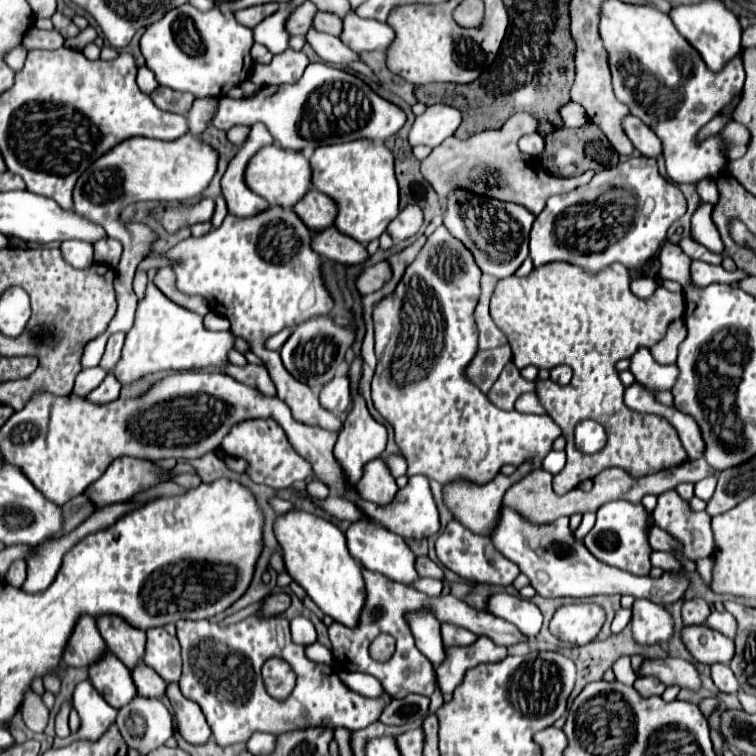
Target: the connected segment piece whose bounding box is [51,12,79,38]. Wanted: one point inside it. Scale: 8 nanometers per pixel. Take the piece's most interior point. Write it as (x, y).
(61, 23)

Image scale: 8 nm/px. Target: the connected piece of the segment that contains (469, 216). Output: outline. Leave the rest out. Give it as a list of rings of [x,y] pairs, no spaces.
[[[455,188],[447,194],[447,210],[443,216],[443,224],[447,226],[447,230],[473,252],[481,272],[493,274],[497,278],[513,276],[529,256],[527,244],[533,220],[535,216],[521,204],[501,202],[461,188]]]

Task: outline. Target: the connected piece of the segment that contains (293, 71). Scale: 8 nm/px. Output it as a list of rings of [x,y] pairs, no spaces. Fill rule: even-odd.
[[[285,50],[267,64],[255,64],[251,72],[251,82],[257,86],[267,86],[267,84],[293,84],[301,78],[305,66],[309,64],[307,56],[303,52],[295,50]]]

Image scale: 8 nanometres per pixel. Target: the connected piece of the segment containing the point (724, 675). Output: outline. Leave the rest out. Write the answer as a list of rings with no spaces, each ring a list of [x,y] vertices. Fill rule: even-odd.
[[[719,662],[711,664],[711,678],[721,692],[737,692],[739,690],[739,682],[735,680],[735,676],[727,664],[719,664]]]

